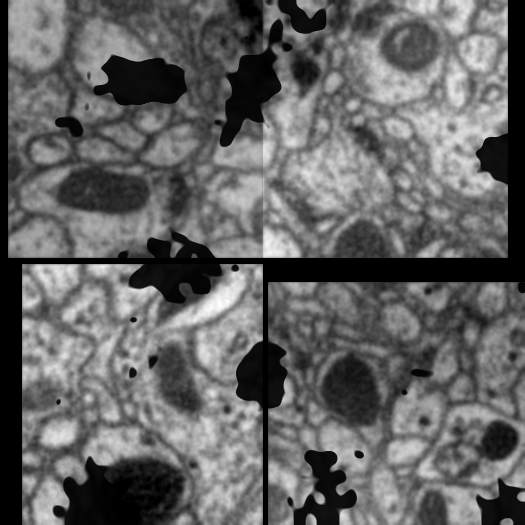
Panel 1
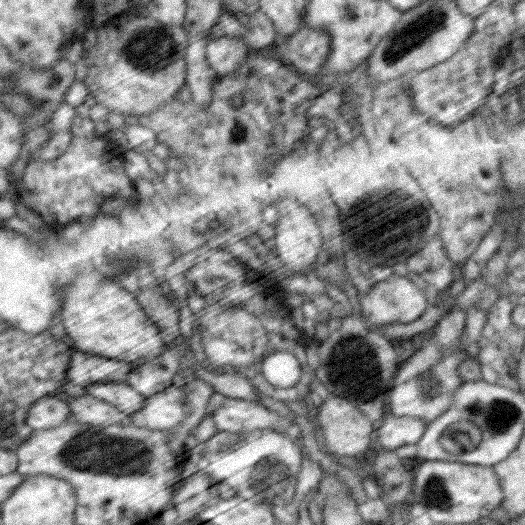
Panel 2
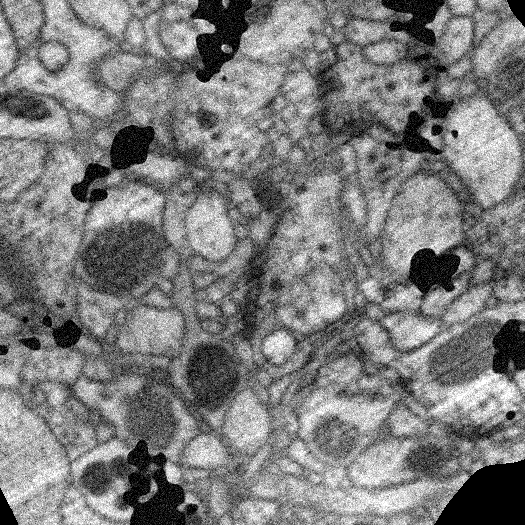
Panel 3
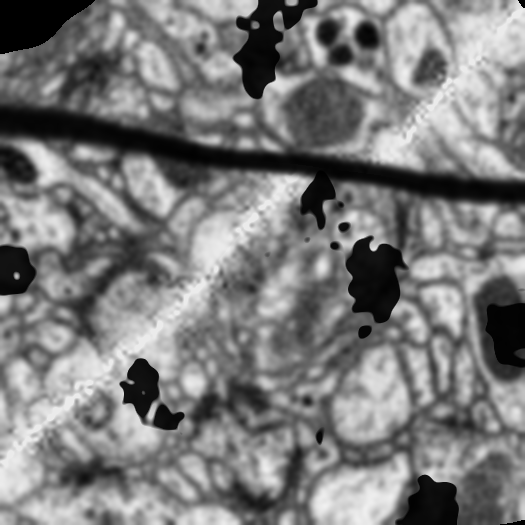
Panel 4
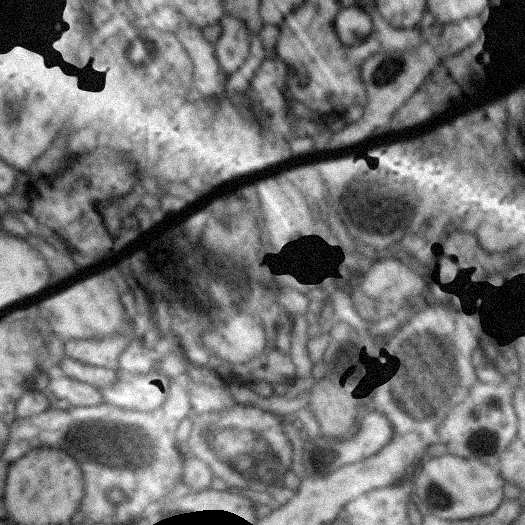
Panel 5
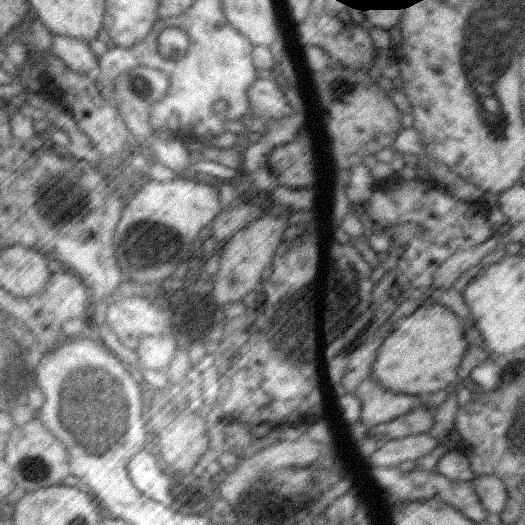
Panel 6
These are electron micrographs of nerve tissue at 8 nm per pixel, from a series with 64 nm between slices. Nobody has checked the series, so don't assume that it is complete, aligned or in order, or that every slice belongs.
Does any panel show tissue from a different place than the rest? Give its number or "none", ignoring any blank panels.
none

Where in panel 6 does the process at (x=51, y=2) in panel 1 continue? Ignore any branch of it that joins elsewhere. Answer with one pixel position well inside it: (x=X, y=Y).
(x=510, y=298)

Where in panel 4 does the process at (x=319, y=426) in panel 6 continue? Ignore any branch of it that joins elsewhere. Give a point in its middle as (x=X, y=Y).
(x=432, y=228)

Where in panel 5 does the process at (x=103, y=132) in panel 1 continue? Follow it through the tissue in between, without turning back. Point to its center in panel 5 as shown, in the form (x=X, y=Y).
(x=96, y=378)

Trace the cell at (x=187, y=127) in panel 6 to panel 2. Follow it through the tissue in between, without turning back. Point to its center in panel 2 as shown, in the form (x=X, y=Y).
(x=352, y=36)

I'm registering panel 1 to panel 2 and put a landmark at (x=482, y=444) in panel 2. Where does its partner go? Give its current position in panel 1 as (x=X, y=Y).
(x=478, y=465)

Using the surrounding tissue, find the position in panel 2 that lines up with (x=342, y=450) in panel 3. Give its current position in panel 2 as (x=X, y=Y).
(x=266, y=488)

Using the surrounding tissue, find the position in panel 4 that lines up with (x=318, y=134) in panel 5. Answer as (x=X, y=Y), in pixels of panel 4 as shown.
(x=99, y=227)

